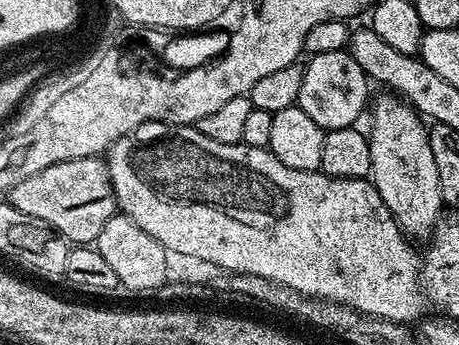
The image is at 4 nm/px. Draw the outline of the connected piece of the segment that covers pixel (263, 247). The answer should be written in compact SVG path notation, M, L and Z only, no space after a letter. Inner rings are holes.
M145 123L130 132L129 135L123 135L105 152L104 162L107 173L110 175L110 185L117 202L117 210L126 218L131 219L137 227L144 229L144 233L152 236L166 251L175 250L179 253L188 253L189 256L204 261L212 261L213 265L218 265L238 277L250 276L262 280L267 279L280 286L287 286L296 294L302 294L309 299L326 300L342 307L350 307L372 319L407 325L422 319L418 314L418 287L414 287L420 266L419 260L415 259L410 263L416 255L406 255L407 247L402 247L402 242L407 239L407 236L403 235L401 239L398 239L399 235L394 235L394 228L398 224L395 223L394 216L384 205L373 182L366 179L331 179L330 176L318 171L296 171L281 163L265 147L249 147L243 142L224 145L220 141L212 141L212 137L204 137L198 131L197 126L171 125L169 123ZM314 259L318 263L322 263L326 259L327 265L330 266L330 280L327 281L326 287L309 287L305 277L302 276L302 271L313 269Z

